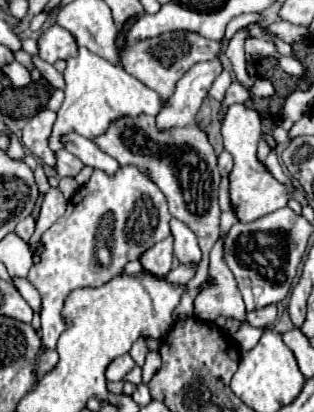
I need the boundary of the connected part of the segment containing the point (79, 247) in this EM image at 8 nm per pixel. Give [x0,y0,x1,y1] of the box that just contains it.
[28,167,170,351]

